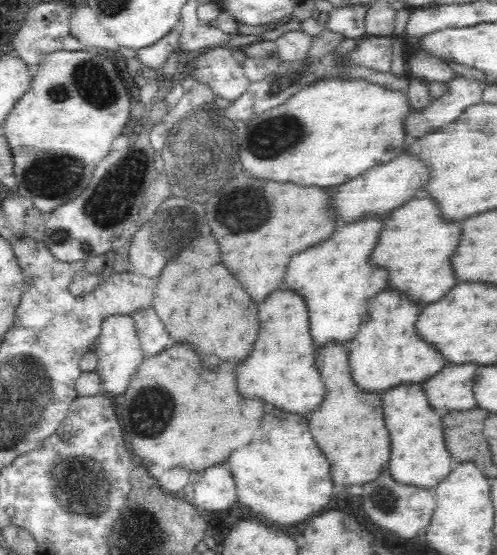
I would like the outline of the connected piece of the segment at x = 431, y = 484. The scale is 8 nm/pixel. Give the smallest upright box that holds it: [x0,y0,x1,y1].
[381,385,454,492]

